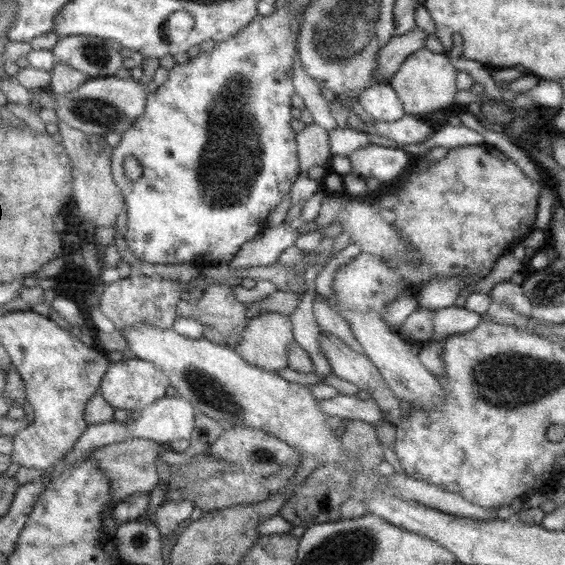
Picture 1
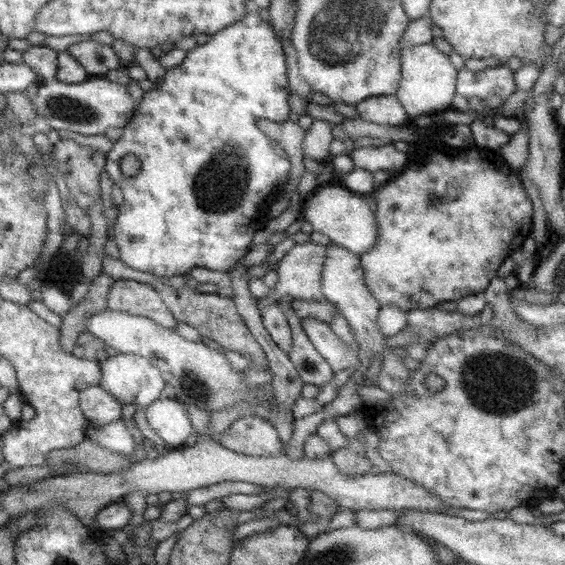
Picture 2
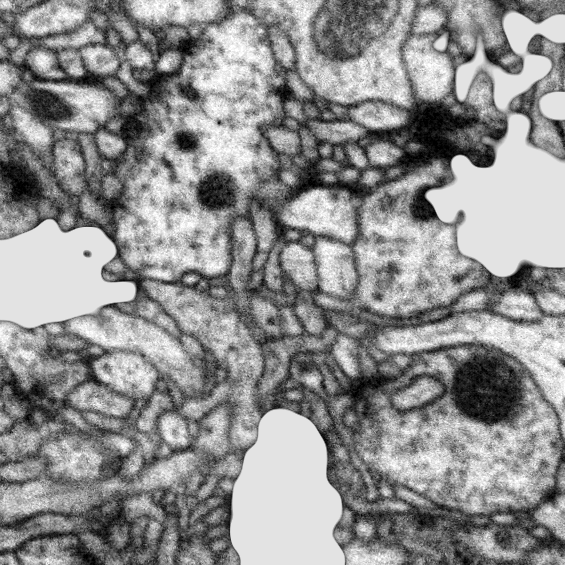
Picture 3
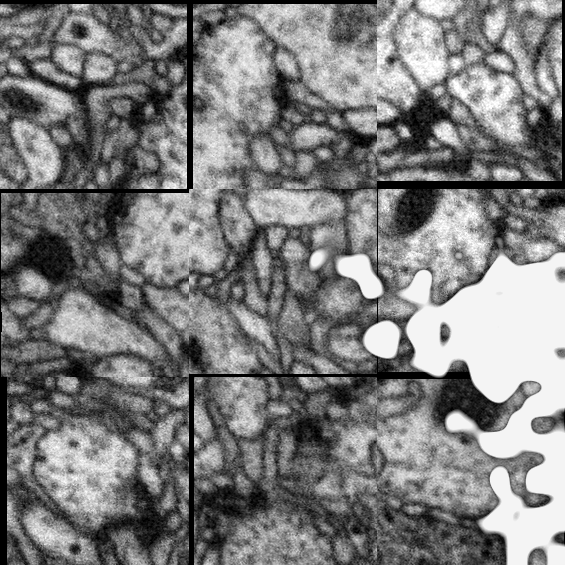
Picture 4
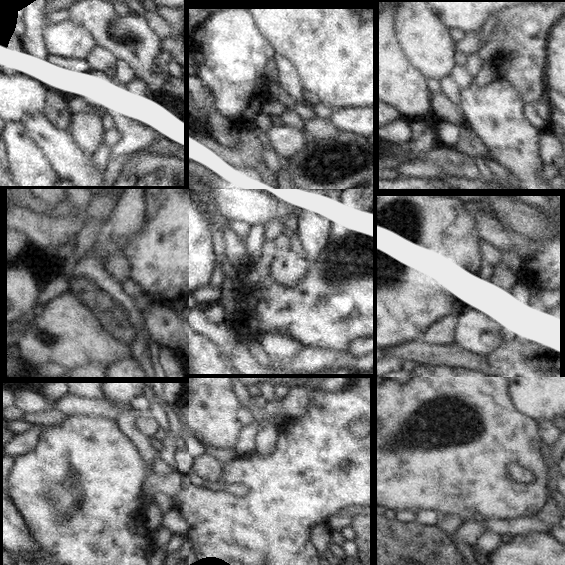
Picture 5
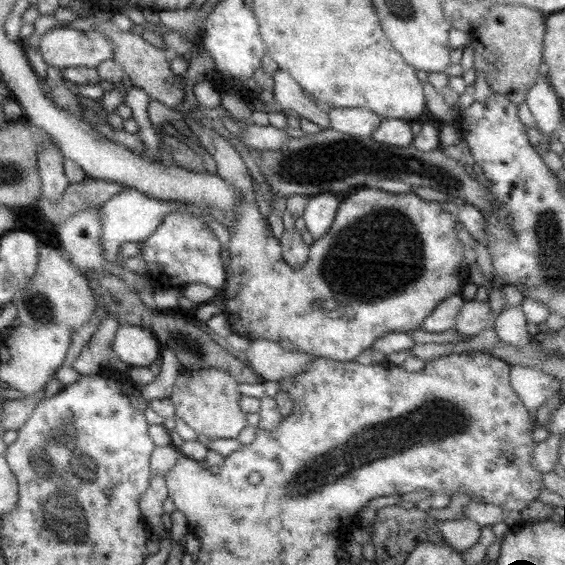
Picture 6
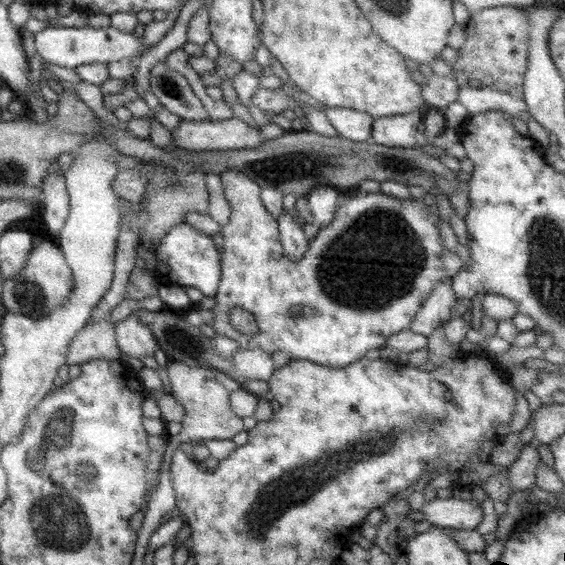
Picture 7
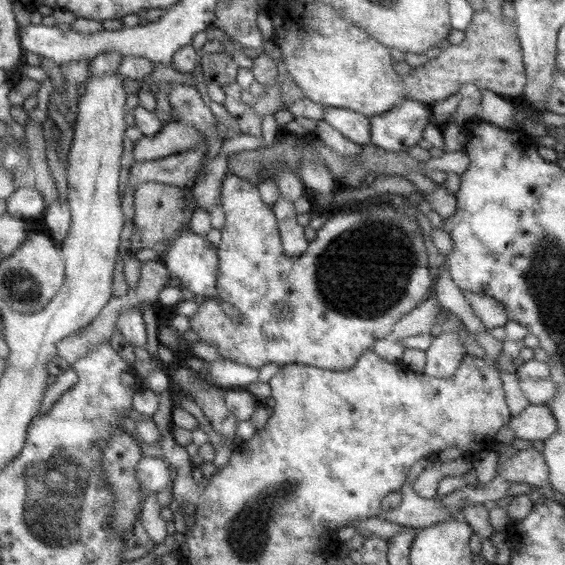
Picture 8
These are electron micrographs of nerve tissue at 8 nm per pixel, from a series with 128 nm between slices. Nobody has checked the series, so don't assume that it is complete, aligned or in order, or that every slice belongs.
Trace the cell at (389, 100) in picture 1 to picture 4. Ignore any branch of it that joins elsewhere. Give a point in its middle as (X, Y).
(369, 123)

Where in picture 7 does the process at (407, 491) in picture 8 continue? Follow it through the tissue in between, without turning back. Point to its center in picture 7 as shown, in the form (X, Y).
(450, 514)

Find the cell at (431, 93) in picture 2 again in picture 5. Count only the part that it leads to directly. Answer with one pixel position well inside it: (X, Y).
(425, 40)

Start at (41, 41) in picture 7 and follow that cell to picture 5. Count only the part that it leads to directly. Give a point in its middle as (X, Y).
(64, 40)

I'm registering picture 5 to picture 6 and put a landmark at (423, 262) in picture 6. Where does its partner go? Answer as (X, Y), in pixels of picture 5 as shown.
(413, 278)

